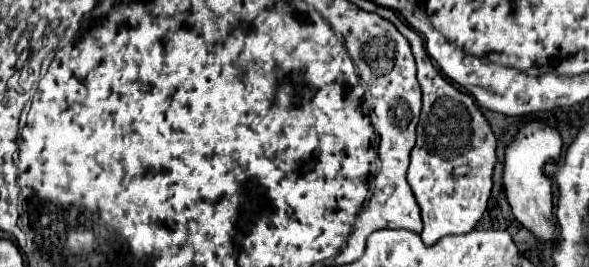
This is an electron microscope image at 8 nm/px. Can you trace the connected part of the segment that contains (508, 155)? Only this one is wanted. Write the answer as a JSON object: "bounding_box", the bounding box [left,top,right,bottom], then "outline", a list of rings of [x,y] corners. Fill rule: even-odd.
{"bounding_box":[504,120,562,240],"outline":[[[532,120],[532,122],[524,124],[516,132],[516,136],[506,146],[506,152],[504,152],[504,188],[506,188],[508,202],[512,206],[512,212],[514,212],[516,220],[522,226],[526,226],[528,230],[532,230],[536,234],[536,238],[540,238],[540,240],[554,240],[554,234],[556,234],[556,226],[552,220],[552,182],[544,174],[542,168],[548,160],[558,160],[560,152],[562,152],[562,138],[560,138],[558,130],[548,126],[546,122],[540,122],[540,120]]]}

